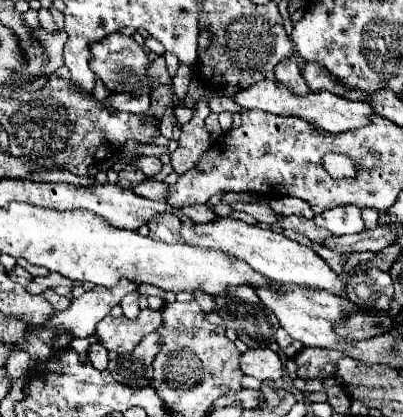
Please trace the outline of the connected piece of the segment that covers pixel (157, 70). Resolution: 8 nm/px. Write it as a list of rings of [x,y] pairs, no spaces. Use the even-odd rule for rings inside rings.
[[[156,57],[152,61],[152,65],[148,67],[146,75],[150,77],[150,81],[154,79],[156,83],[170,83],[170,75],[168,75],[168,69],[166,69],[166,63],[164,63],[164,57]]]

